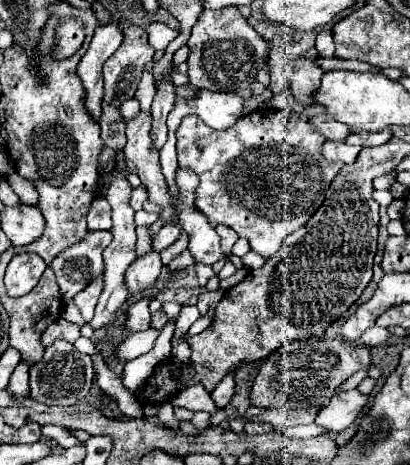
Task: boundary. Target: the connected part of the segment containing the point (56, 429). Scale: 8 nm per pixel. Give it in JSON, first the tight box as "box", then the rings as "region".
{"box":[41,425,79,449],"region":[[[44,425],[41,426],[42,435],[51,437],[58,441],[59,445],[63,448],[68,449],[79,443],[79,440],[70,434],[70,432],[60,426],[56,425]]]}

